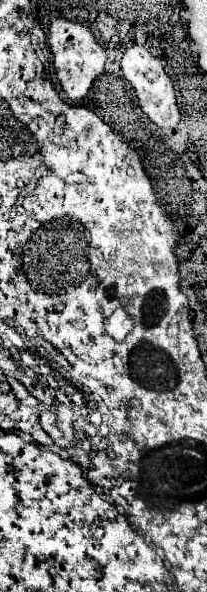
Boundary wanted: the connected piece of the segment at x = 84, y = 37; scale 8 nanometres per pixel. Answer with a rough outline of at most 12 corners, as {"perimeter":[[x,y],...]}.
{"perimeter":[[59,17],[49,47],[67,97],[77,103],[107,55],[81,23]]}

